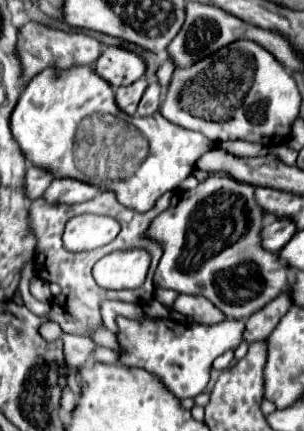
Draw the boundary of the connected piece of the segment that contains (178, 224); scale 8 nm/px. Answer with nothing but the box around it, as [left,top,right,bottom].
[146,174,288,320]

